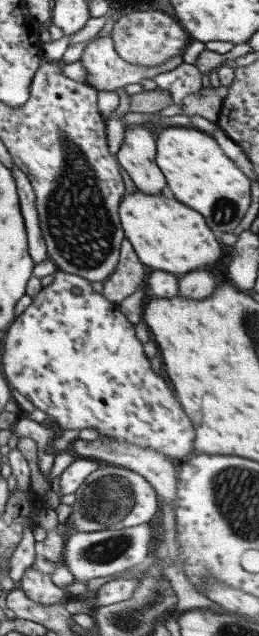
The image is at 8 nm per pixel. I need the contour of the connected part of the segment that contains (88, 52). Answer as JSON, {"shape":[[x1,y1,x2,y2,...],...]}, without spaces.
{"shape":[[106,34,102,38,89,41,78,62,88,72,83,84,93,87,96,91,115,91,128,83,139,83,143,79,171,71,182,63,182,59,180,56,170,58,156,68,134,66,118,57,110,34]]}

